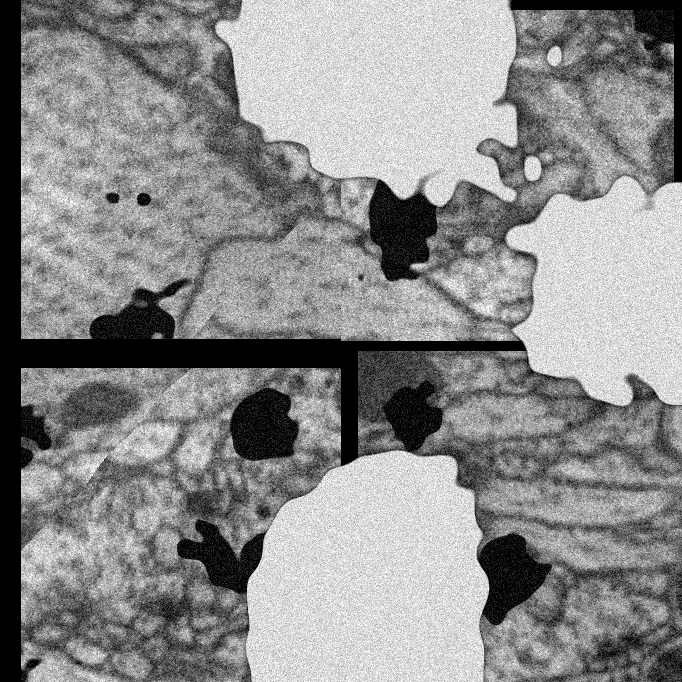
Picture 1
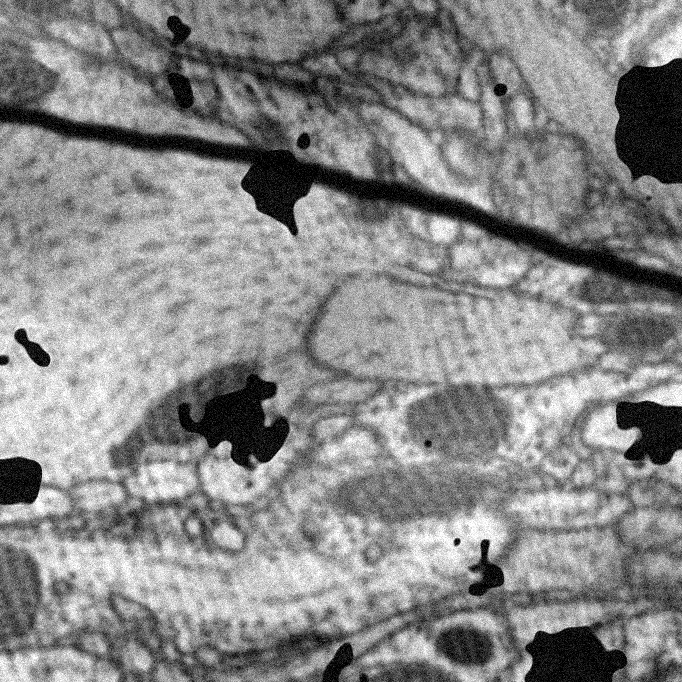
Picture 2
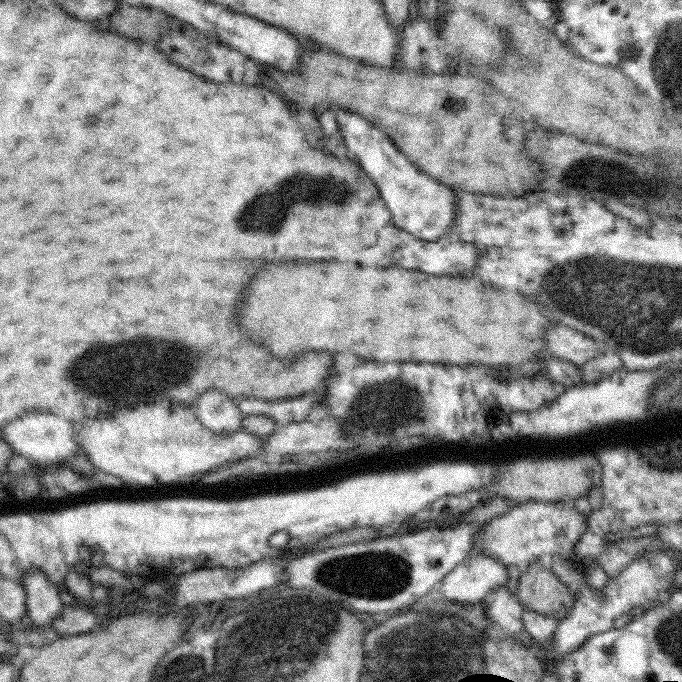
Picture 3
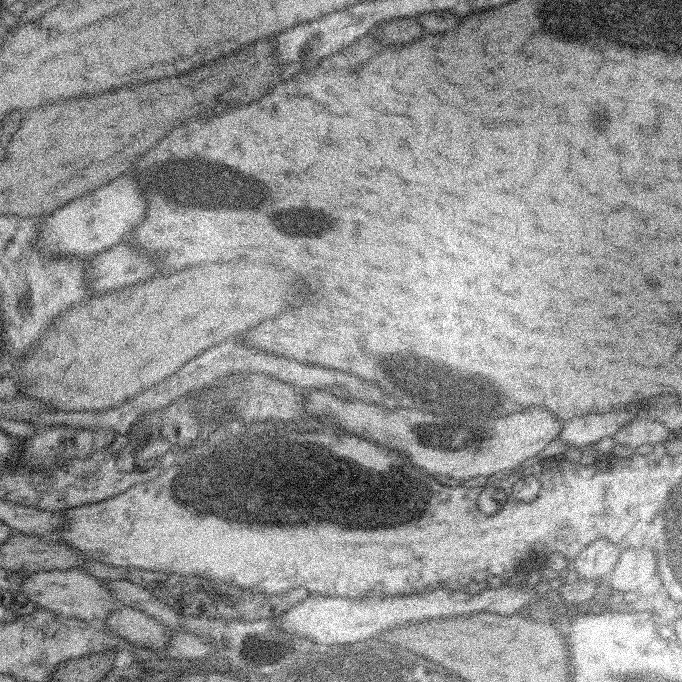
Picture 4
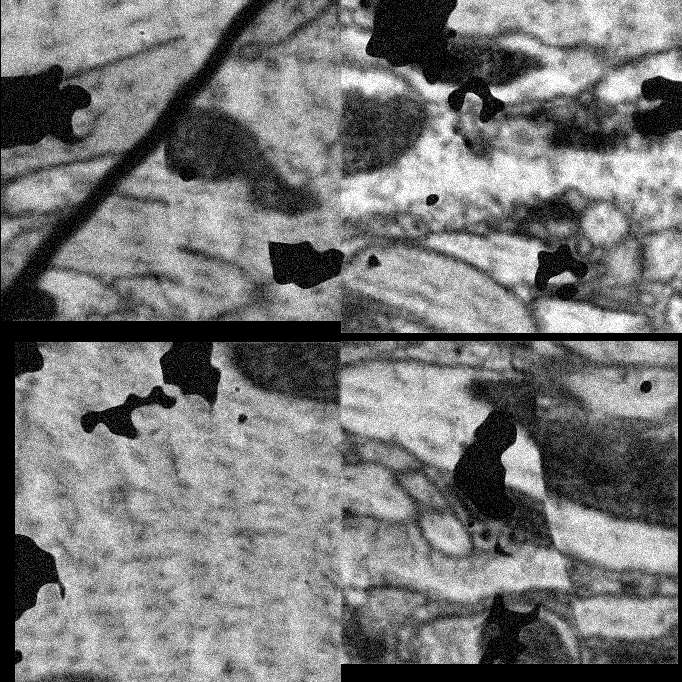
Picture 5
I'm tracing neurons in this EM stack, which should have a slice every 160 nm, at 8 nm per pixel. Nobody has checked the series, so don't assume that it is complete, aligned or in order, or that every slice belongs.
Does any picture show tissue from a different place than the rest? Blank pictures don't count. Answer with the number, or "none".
none

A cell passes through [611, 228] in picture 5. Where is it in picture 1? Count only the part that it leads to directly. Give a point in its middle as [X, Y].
[79, 650]

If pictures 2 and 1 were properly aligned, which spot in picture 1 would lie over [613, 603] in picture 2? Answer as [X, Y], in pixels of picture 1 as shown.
[559, 572]

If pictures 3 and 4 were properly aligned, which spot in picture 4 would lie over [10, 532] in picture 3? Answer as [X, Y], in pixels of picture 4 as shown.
[610, 537]

